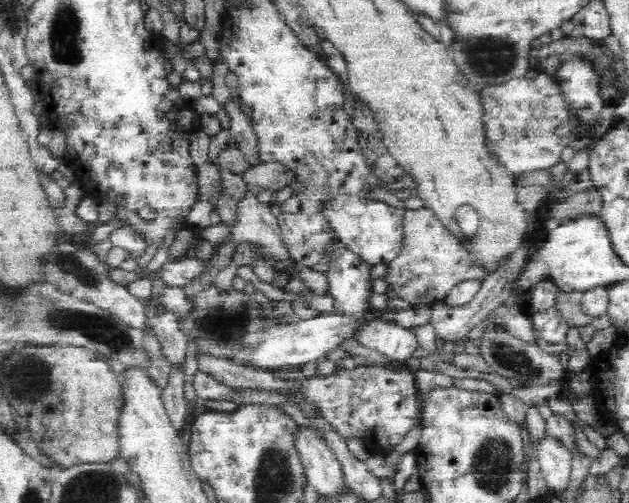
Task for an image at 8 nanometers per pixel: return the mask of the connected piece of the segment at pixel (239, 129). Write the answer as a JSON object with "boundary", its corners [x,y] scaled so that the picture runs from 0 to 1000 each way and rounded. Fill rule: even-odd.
{"boundary":[[[374,197],[362,199],[355,217],[364,231],[364,262],[380,294],[385,298],[386,310],[394,332],[407,332],[415,326],[415,316],[410,304],[410,274],[399,247],[399,237],[394,237],[388,223],[382,219]]]}

